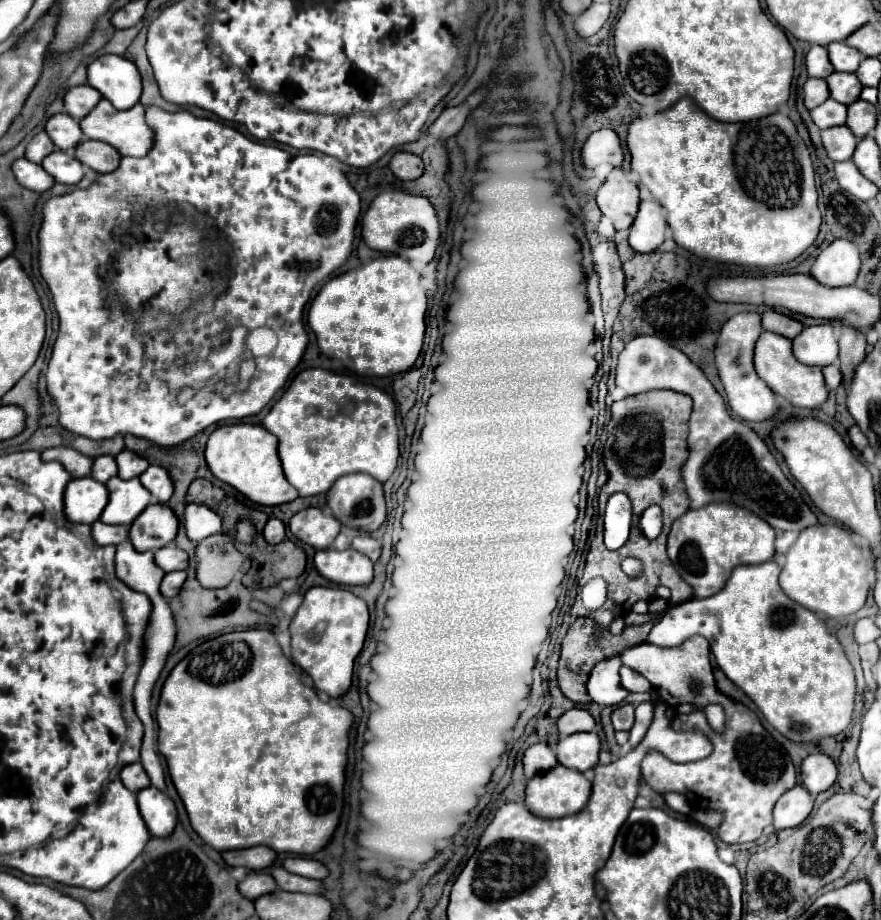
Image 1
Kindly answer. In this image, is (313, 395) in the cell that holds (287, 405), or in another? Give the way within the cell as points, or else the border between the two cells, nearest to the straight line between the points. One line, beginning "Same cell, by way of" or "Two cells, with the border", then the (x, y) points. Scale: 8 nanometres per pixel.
Same cell, by way of (295, 392), (306, 398)

